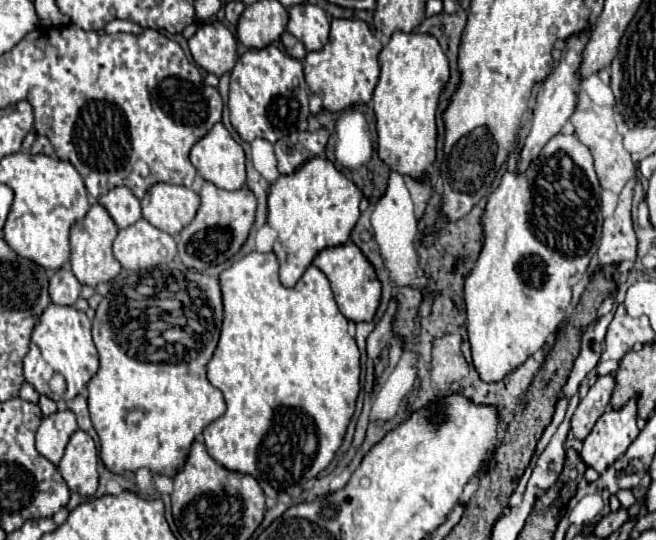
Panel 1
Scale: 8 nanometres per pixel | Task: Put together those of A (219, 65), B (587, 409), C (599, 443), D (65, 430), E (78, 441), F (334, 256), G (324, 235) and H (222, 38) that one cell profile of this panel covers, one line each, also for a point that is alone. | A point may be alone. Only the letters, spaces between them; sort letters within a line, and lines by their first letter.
A H
B
C
D
E
F
G

